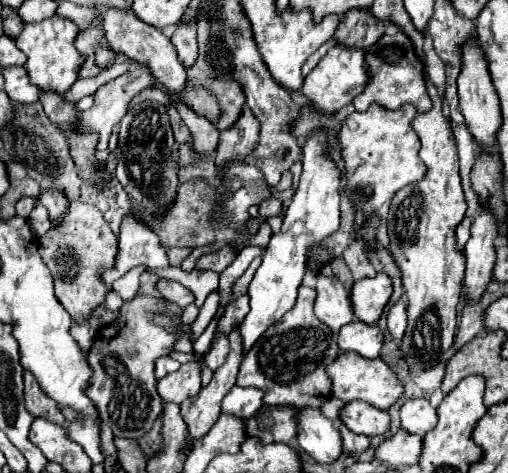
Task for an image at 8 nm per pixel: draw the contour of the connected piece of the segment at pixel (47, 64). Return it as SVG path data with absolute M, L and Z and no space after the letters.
M52 16L52 18L46 18L44 22L24 26L22 34L16 38L16 44L28 58L24 68L28 72L28 80L32 80L32 84L38 90L64 94L76 82L78 68L84 60L80 56L80 52L74 48L76 36L78 36L76 24L72 24L72 20L66 20L60 16Z

